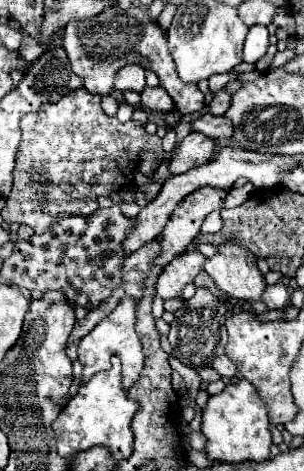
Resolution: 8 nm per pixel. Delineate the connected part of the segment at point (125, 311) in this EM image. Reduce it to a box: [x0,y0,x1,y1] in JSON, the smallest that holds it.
[78,297,144,387]

